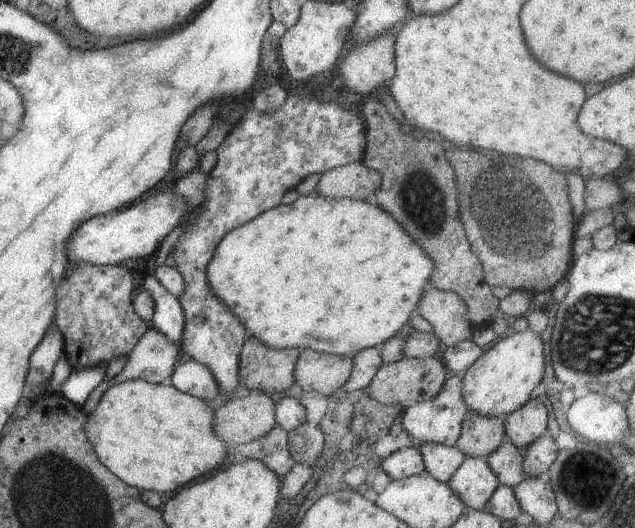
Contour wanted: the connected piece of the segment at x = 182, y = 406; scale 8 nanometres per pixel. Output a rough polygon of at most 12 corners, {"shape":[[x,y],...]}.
{"shape":[[105,390],[83,429],[137,489],[176,491],[232,450],[202,399]]}

